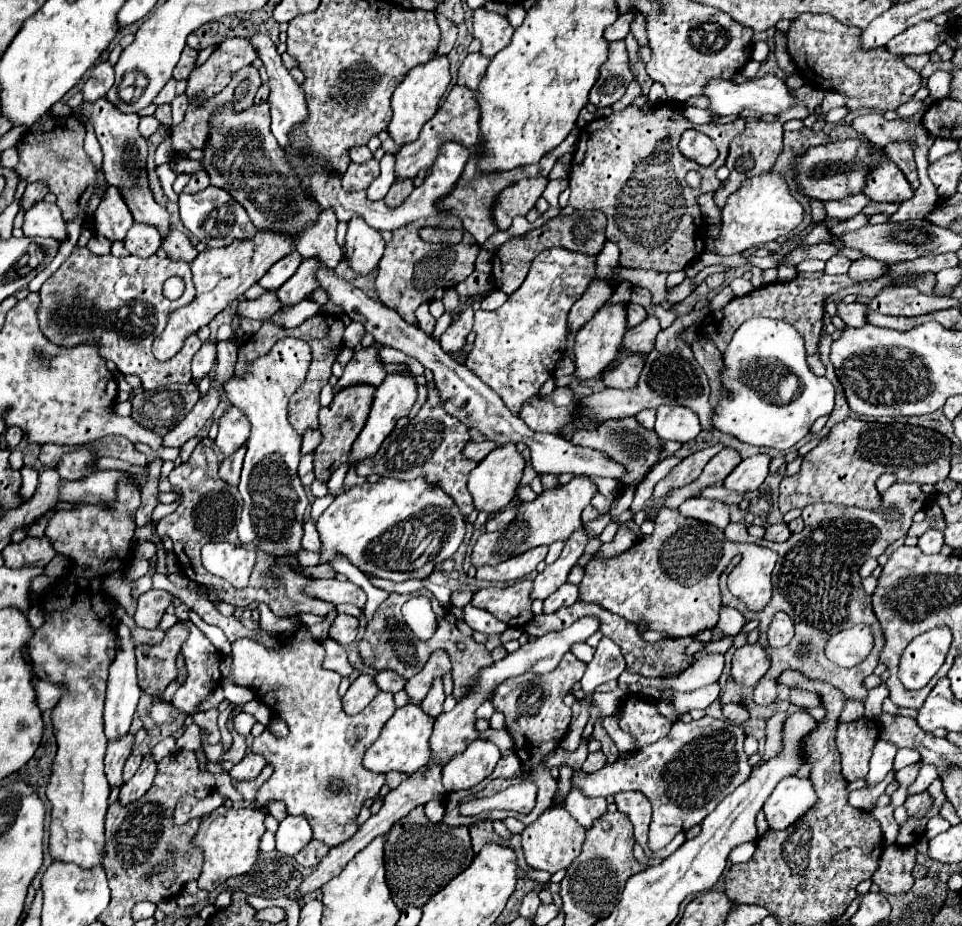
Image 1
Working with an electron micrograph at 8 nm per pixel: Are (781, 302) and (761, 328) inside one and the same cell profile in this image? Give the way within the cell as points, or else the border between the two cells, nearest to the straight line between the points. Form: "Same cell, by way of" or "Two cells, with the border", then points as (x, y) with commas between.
Two cells, with the border (723, 352), (730, 344), (733, 334), (744, 321), (754, 317), (778, 319)

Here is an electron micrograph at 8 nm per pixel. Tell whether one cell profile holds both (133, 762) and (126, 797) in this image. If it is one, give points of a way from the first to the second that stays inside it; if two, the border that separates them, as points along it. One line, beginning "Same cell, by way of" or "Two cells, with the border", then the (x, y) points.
Two cells, with the border (125, 782), (129, 781), (136, 774), (136, 771), (138, 771), (138, 769), (140, 768), (143, 759), (143, 753)

